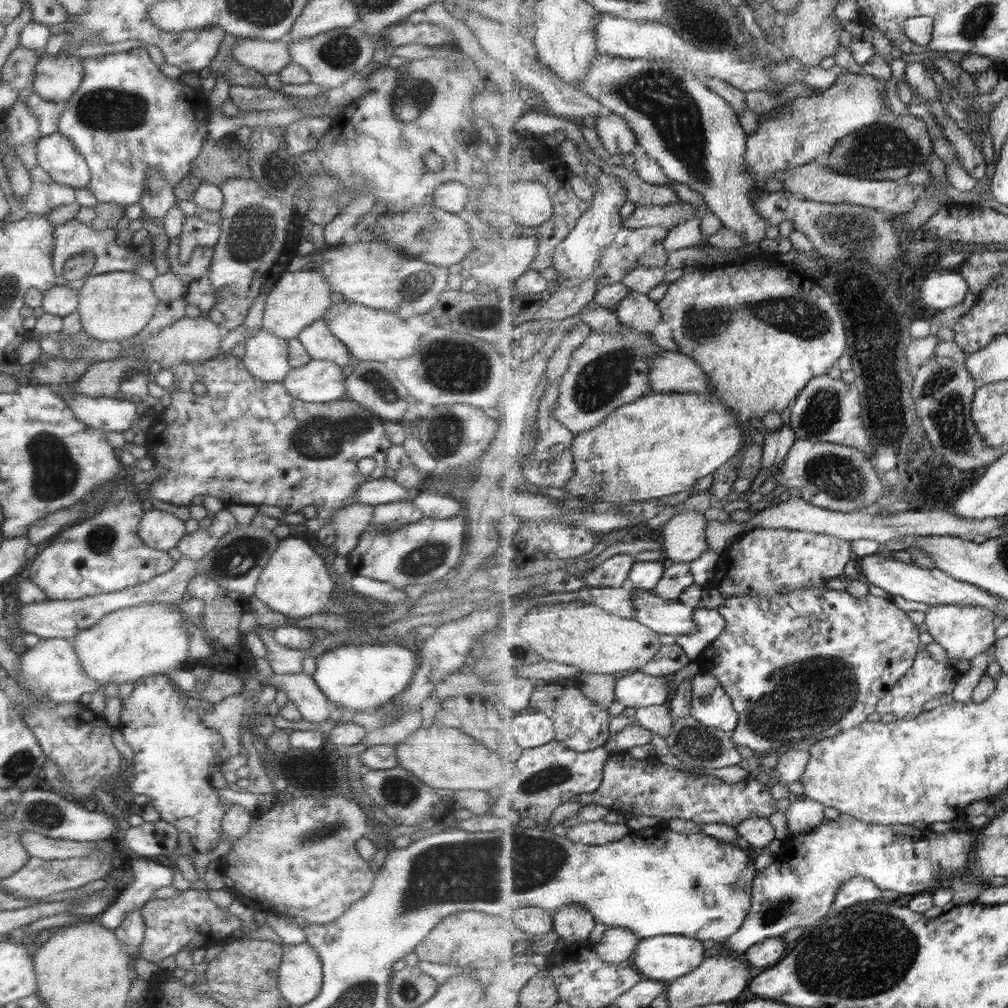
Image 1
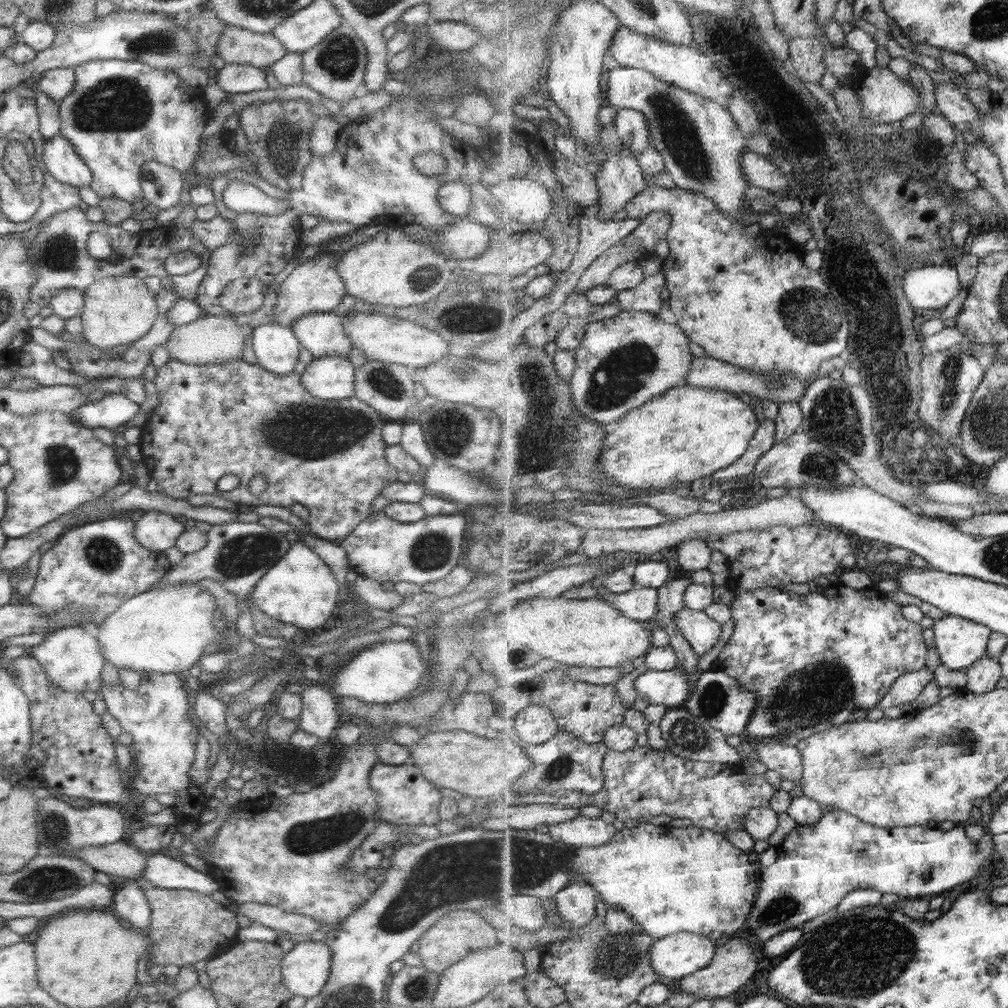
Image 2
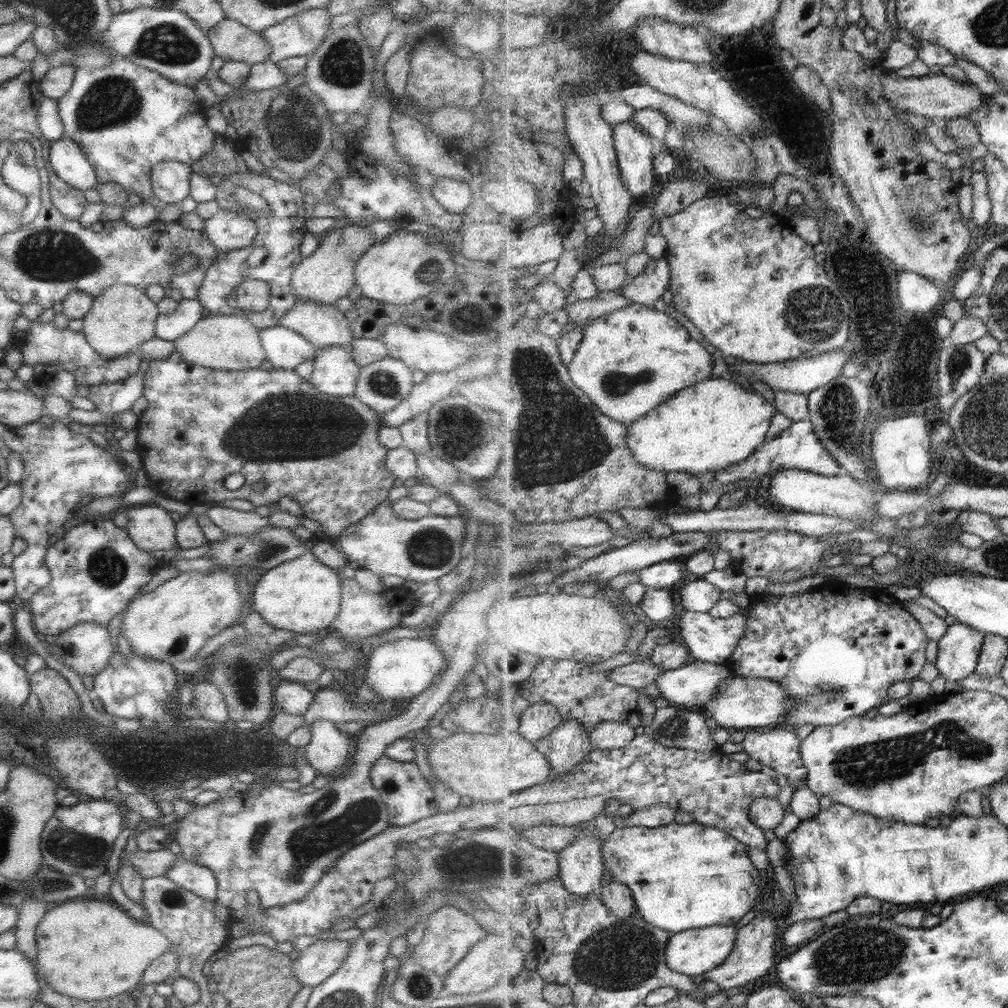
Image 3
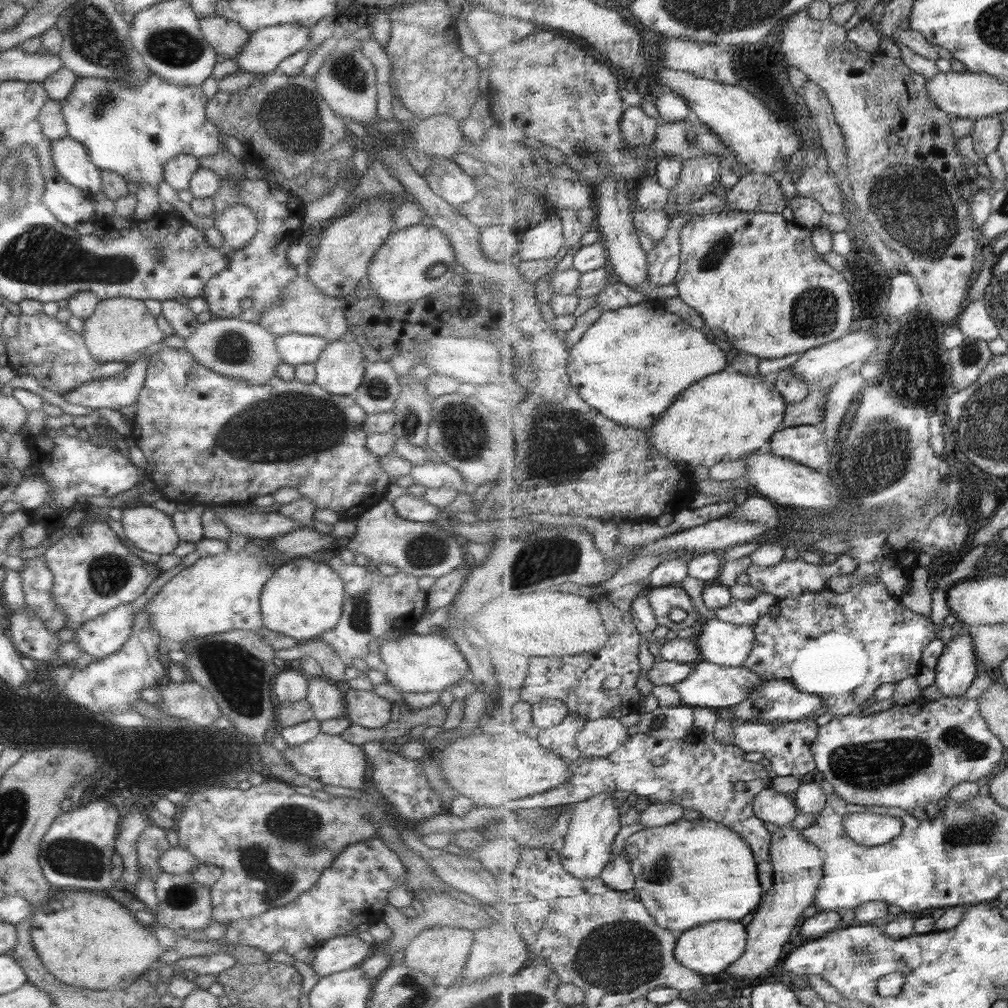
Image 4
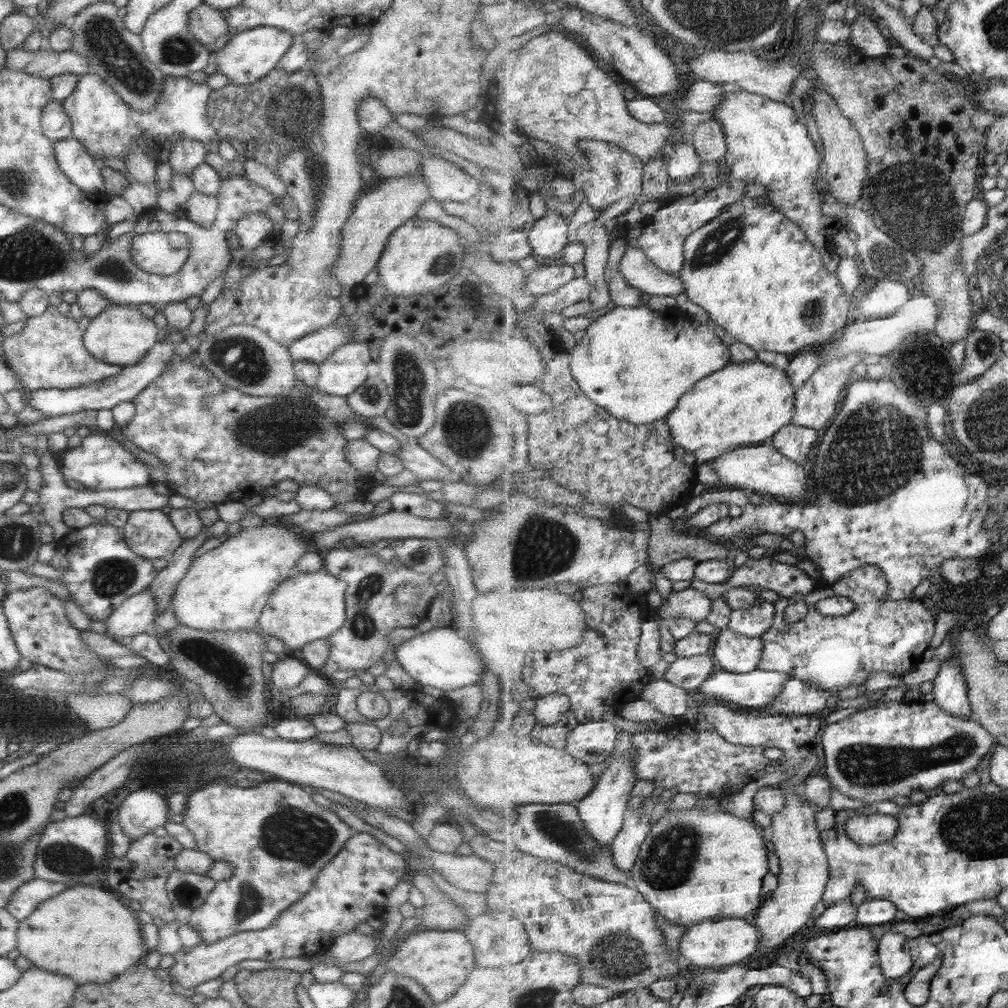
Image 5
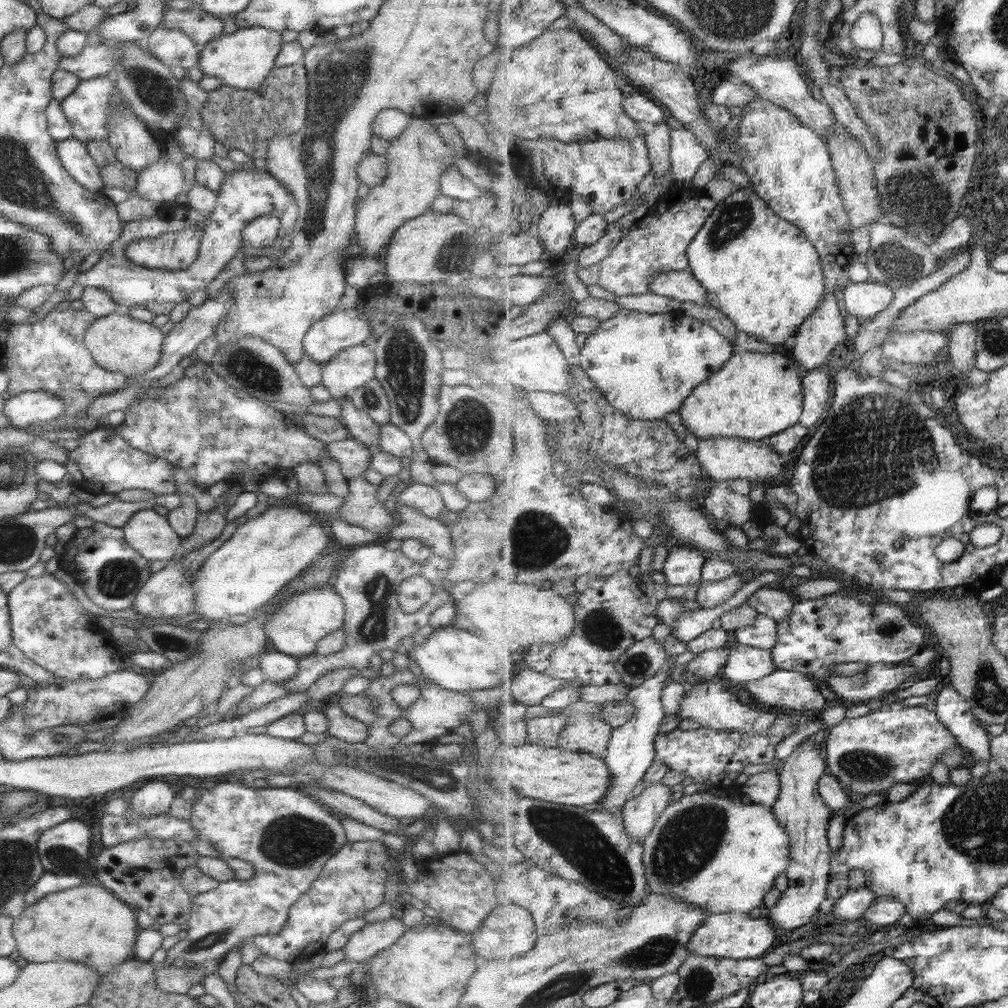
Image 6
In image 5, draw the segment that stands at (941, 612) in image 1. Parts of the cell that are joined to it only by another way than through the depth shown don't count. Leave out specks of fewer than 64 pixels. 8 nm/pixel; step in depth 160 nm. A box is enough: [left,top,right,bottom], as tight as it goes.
[933,653,975,717]

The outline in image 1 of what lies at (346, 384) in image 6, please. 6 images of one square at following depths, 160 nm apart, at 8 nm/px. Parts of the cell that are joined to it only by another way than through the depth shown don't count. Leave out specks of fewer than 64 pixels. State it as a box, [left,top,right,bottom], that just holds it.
[281,359,346,402]

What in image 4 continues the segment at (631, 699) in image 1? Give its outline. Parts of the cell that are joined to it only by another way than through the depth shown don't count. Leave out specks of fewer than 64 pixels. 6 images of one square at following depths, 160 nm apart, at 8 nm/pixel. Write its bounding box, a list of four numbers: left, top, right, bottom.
[673,662,765,708]

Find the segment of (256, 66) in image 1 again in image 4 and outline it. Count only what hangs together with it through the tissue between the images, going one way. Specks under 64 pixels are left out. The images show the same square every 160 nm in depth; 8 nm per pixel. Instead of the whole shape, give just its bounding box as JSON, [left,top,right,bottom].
[197,14,249,59]

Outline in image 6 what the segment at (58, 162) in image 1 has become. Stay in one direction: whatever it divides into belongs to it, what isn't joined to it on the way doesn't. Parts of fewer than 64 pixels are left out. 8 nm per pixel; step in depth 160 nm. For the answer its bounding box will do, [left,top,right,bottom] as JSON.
[56,139,103,193]

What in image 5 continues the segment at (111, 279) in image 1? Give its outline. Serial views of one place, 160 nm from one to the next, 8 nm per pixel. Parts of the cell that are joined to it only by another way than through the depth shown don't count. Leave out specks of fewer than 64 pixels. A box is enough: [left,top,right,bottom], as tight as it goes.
[82,304,157,366]

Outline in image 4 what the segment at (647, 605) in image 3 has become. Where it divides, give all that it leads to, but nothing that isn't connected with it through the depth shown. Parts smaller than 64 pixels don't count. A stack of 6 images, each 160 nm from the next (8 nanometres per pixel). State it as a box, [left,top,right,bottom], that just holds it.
[647,585,702,630]

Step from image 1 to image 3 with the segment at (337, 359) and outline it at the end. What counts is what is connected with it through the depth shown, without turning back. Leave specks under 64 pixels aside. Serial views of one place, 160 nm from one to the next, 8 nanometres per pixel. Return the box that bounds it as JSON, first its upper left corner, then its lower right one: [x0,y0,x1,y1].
[276,300,354,350]

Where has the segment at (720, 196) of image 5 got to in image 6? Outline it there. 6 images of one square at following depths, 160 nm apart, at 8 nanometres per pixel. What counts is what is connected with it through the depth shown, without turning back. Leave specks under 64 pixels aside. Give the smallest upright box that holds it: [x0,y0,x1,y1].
[577,193,720,296]

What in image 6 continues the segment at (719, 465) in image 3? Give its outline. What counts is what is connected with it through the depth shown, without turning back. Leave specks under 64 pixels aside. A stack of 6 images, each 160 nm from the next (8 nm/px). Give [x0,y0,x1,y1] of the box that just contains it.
[678,351,804,441]

